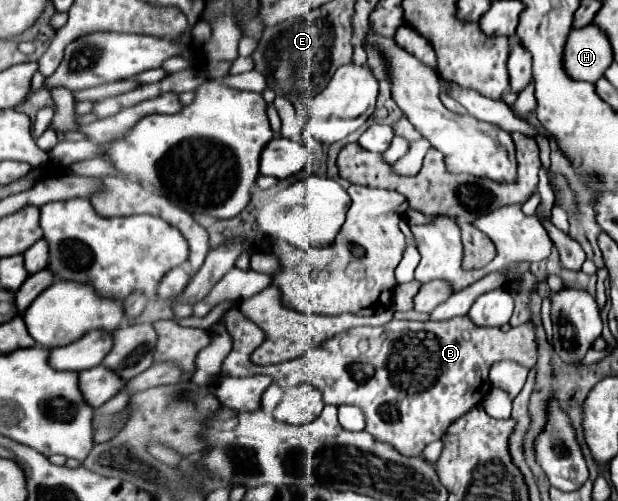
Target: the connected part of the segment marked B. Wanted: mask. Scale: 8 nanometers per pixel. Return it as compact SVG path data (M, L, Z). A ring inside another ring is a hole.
M236 308L228 310L224 320L234 338L234 348L222 362L222 374L268 374L278 384L270 384L270 388L262 394L262 406L260 404L258 409L261 416L274 418L274 410L280 402L284 402L288 388L298 384L314 384L316 387L312 385L312 388L322 390L324 402L328 404L360 406L366 414L366 432L370 432L376 440L394 444L394 448L398 448L398 452L404 456L420 456L430 442L440 440L446 434L448 426L456 418L478 404L480 380L482 398L486 396L490 390L488 372L494 362L510 358L526 368L532 368L538 360L536 326L532 322L504 332L500 328L476 326L468 316L456 316L444 322L392 320L382 328L352 328L324 340L320 346L306 350L294 360L258 366L250 362L247 347L258 347L264 341L265 333ZM372 340L380 344L378 354L364 354L366 342Z

